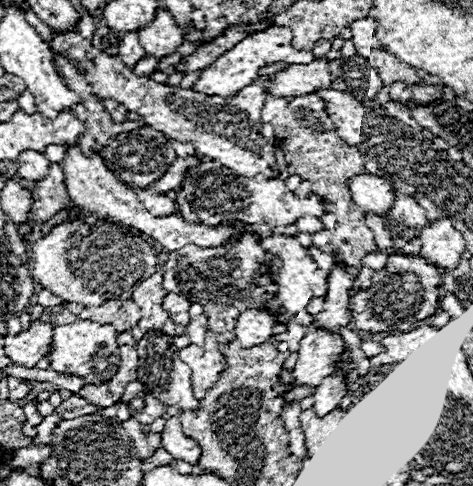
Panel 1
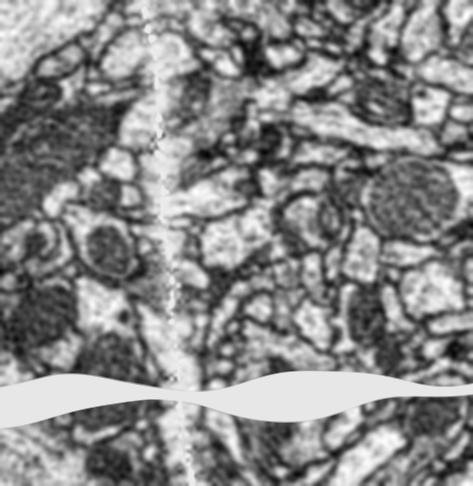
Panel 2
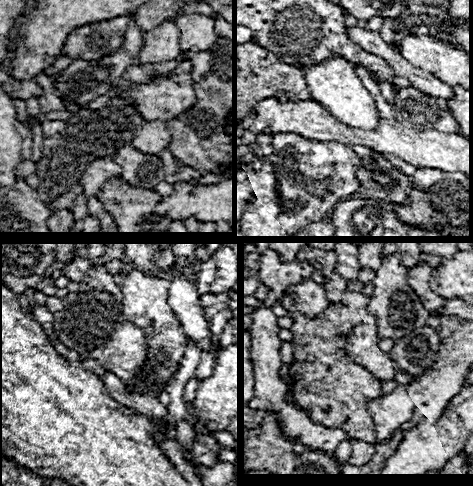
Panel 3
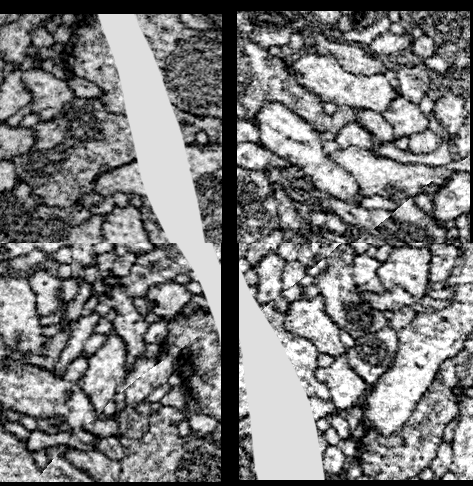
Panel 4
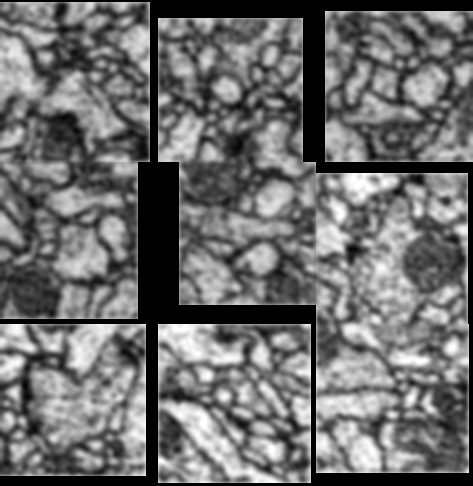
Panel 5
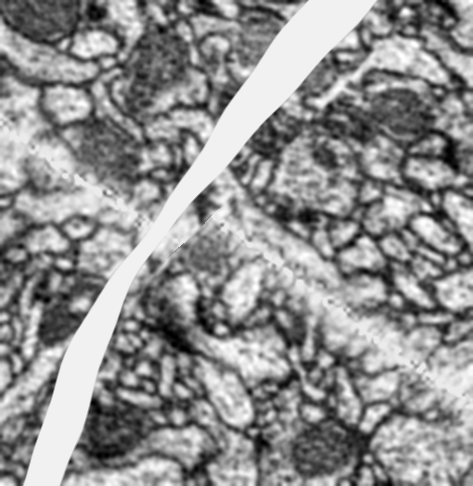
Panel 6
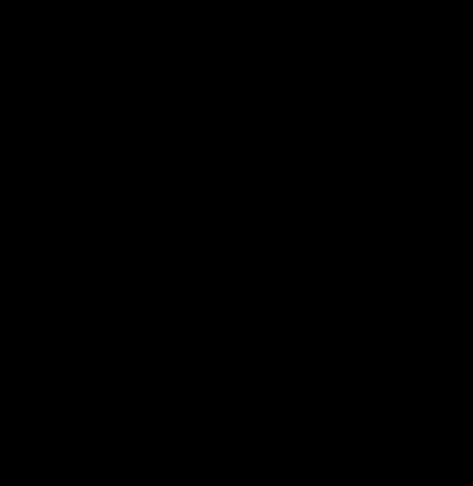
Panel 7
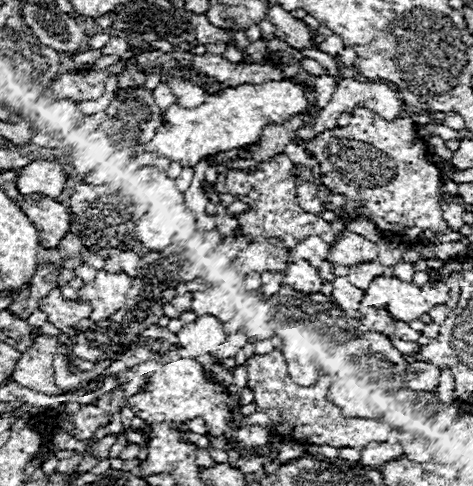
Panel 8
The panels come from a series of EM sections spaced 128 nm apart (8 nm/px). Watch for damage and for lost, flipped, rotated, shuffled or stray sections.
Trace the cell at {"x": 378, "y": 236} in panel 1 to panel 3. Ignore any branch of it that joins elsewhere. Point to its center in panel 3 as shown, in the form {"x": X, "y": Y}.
{"x": 175, "y": 172}

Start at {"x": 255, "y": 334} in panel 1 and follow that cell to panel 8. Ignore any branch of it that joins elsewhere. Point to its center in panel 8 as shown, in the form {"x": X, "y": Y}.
{"x": 211, "y": 302}

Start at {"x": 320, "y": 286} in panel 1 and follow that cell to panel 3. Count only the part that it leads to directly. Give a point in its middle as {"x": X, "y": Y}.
{"x": 227, "y": 262}

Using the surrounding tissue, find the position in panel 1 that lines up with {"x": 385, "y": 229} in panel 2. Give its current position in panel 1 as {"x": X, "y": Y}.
{"x": 126, "y": 282}

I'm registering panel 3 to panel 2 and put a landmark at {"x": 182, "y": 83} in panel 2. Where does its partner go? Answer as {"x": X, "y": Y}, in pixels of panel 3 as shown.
{"x": 213, "y": 60}

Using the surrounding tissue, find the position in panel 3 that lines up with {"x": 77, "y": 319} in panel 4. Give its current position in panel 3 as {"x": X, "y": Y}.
{"x": 208, "y": 309}

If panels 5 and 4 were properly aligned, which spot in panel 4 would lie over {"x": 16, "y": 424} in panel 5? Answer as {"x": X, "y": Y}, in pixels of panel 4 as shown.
{"x": 348, "y": 460}

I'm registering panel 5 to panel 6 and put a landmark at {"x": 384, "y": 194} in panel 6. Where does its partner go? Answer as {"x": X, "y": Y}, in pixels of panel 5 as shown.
{"x": 170, "y": 475}

